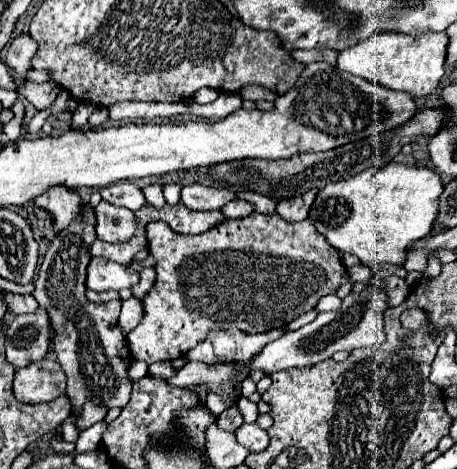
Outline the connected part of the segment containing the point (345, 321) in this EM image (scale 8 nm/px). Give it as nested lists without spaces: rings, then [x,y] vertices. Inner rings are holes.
[[[366,286],[360,294],[348,294],[336,312],[320,312],[314,322],[306,324],[304,328],[286,332],[286,336],[278,338],[276,342],[268,344],[254,356],[250,362],[250,368],[246,370],[248,374],[254,370],[264,370],[264,374],[288,370],[288,368],[310,368],[318,362],[324,362],[332,358],[334,352],[346,350],[352,352],[356,348],[364,346],[382,346],[384,342],[384,330],[382,330],[382,316],[388,308],[388,304],[378,296],[378,292],[372,286]],[[380,302],[380,306],[378,306]]]

